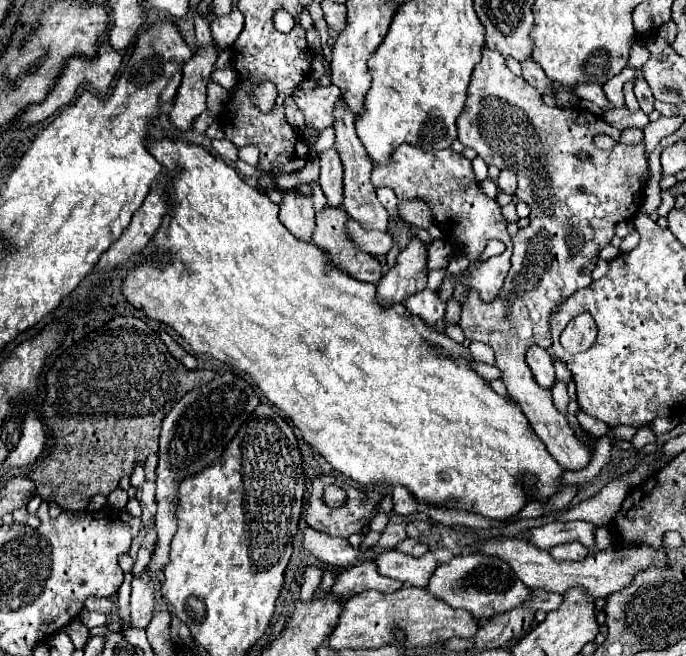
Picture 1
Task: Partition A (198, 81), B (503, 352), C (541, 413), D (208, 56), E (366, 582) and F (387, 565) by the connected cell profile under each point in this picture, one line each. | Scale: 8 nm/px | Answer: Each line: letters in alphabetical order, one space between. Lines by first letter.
A D
B C
E
F

